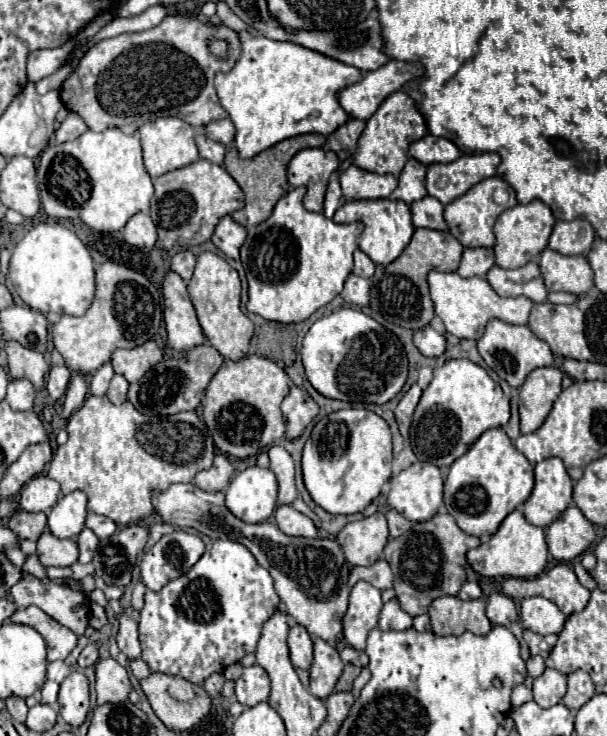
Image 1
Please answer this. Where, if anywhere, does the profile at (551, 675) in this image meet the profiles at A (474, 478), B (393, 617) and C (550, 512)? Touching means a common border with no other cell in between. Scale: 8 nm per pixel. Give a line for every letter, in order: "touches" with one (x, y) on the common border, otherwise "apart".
A: apart
B: apart
C: apart

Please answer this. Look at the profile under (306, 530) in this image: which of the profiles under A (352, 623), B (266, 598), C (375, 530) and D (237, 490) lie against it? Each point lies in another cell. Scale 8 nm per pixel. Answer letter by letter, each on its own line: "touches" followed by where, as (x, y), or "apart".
A: apart
B: apart
C: apart
D: touches (273, 512)

